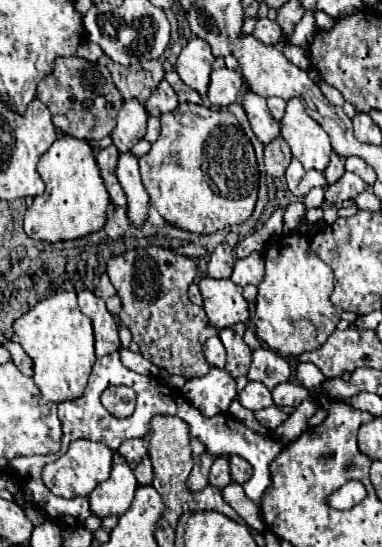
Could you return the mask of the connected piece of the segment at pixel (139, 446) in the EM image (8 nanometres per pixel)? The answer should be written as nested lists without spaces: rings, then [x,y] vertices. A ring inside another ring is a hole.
[[[145,437],[141,439],[129,439],[125,443],[121,443],[121,447],[117,449],[125,459],[127,463],[135,469],[137,463],[141,463],[141,459],[147,455],[147,447],[149,447],[149,441]]]

